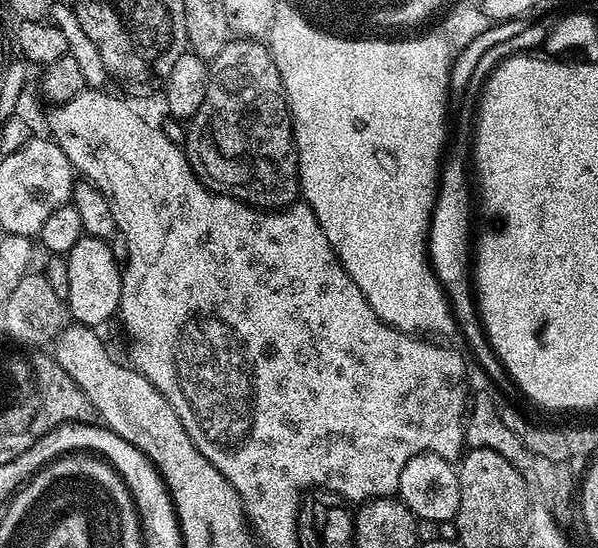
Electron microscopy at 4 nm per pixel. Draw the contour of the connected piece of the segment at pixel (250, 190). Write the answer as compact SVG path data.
M250 37L228 39L207 67L207 90L201 107L190 118L185 133L185 152L197 179L213 193L223 193L246 201L256 209L274 211L296 204L300 196L299 160L295 150L295 130L291 128L291 108L287 106L281 71L277 71L270 48Z

